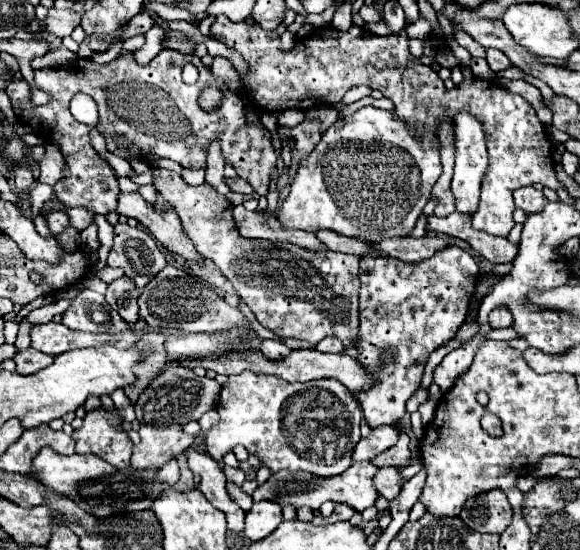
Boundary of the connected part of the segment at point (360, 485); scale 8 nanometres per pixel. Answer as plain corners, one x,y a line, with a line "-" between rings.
352,462
352,466
346,472
338,474
338,476
330,476
330,478
318,478
318,476
312,476
302,470
300,472
280,470
280,472
274,472
262,486
256,488
254,502
272,500
272,502
278,502
280,506
290,504
294,508
310,506
312,510
320,510
320,506
326,500
332,500
334,504
346,504
346,506
362,512
364,508
372,506
378,498
378,492
374,490
374,484
372,484
374,470
376,470
376,466
372,462

